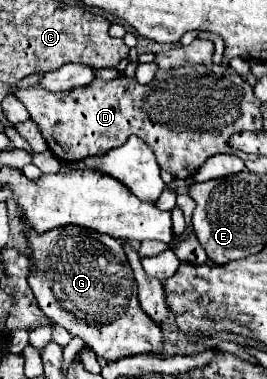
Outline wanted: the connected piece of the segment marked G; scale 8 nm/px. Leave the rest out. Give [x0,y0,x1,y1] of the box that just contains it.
[21,217,163,361]

